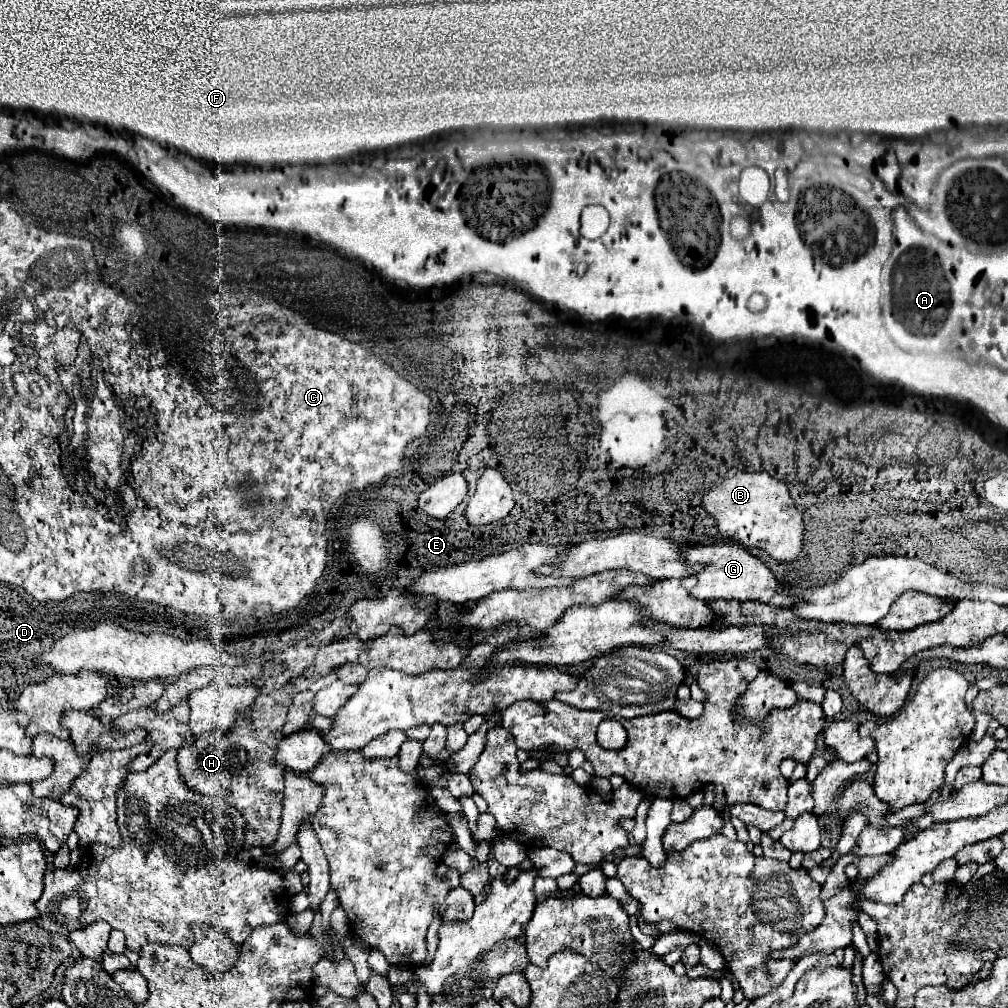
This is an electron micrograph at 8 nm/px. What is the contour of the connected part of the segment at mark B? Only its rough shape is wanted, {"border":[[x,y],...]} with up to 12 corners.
{"border":[[732,468],[702,504],[722,534],[780,562],[802,514],[768,472]]}

